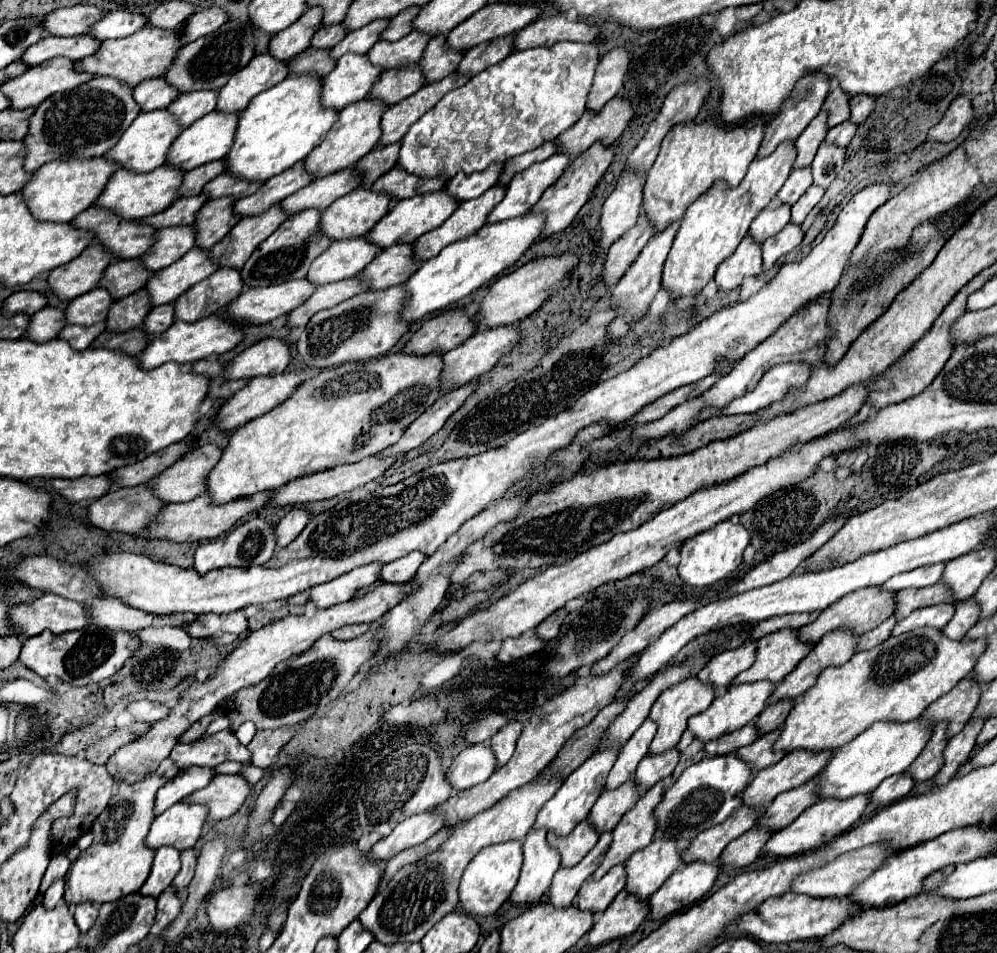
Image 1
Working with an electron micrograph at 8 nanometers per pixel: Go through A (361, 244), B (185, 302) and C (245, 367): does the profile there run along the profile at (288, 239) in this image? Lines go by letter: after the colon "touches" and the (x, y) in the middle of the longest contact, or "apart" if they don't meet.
A: touches (316, 257)
B: touches (242, 279)
C: apart

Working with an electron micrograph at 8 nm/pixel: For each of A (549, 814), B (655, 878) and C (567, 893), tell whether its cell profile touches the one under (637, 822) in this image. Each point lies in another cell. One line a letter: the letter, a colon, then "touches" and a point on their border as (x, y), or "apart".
A: apart
B: touches (640, 848)
C: touches (605, 853)

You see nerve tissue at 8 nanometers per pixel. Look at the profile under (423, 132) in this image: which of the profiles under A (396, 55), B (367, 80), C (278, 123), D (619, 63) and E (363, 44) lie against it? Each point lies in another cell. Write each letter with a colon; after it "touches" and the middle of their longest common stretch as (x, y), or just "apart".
A: apart
B: apart
C: apart
D: touches (593, 80)
E: apart

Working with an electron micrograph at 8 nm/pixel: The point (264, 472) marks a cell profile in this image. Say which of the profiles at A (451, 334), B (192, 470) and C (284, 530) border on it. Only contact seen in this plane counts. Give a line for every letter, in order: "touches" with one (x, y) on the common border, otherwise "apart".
A: touches (422, 354)
B: touches (210, 471)
C: apart

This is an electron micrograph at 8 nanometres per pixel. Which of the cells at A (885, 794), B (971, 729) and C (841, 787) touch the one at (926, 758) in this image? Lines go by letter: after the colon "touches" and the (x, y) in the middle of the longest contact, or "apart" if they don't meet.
A: touches (911, 776)
B: touches (943, 755)
C: touches (924, 747)

